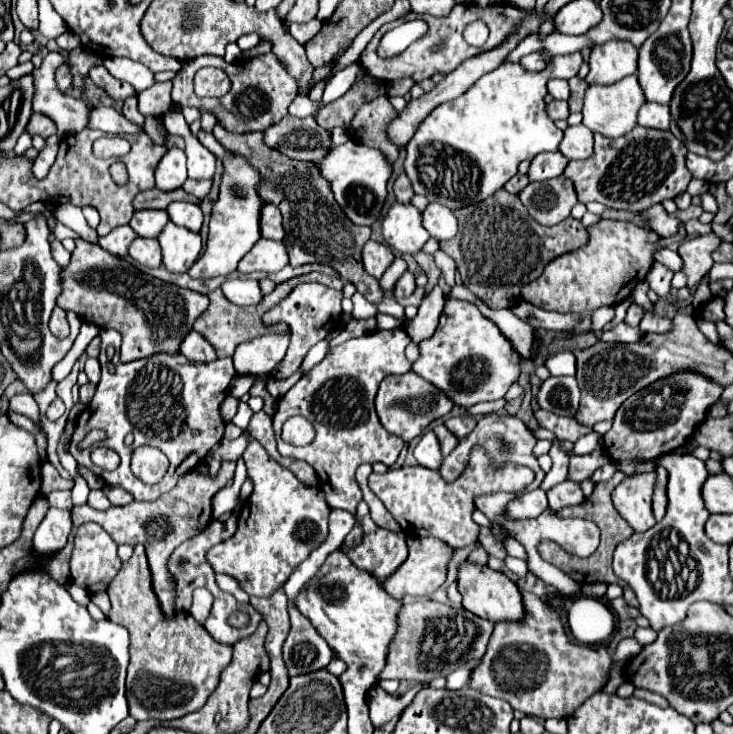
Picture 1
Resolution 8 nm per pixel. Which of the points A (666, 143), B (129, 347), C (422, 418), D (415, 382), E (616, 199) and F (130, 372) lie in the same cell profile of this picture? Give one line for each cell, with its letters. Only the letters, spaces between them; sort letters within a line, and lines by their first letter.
A E
B
C D
F

